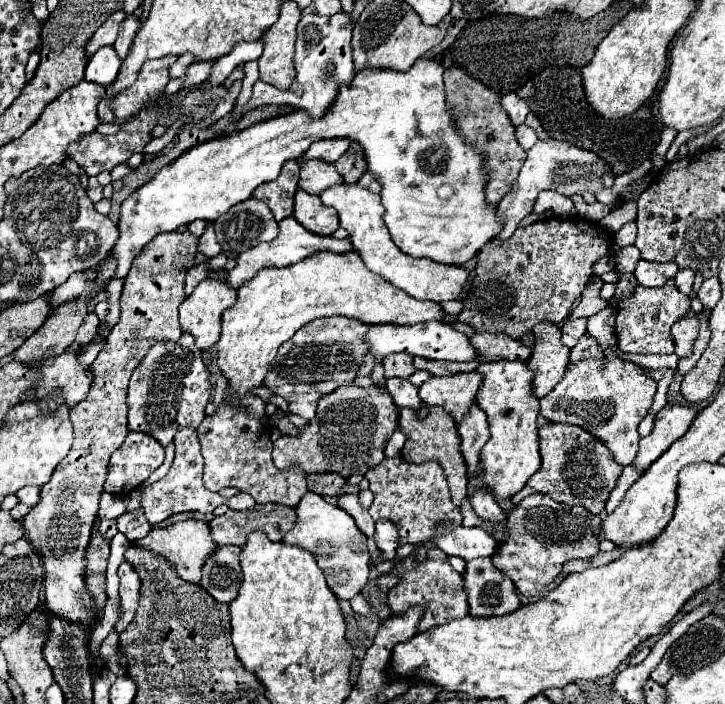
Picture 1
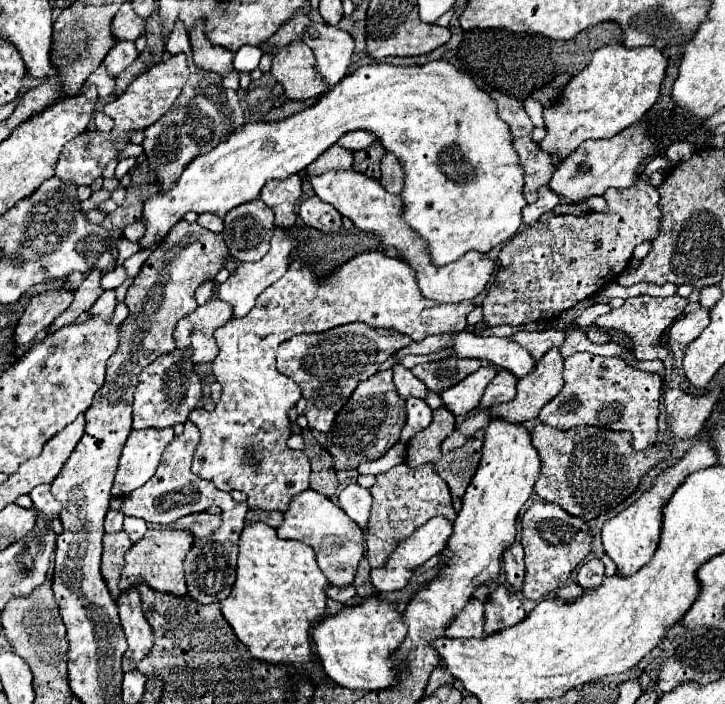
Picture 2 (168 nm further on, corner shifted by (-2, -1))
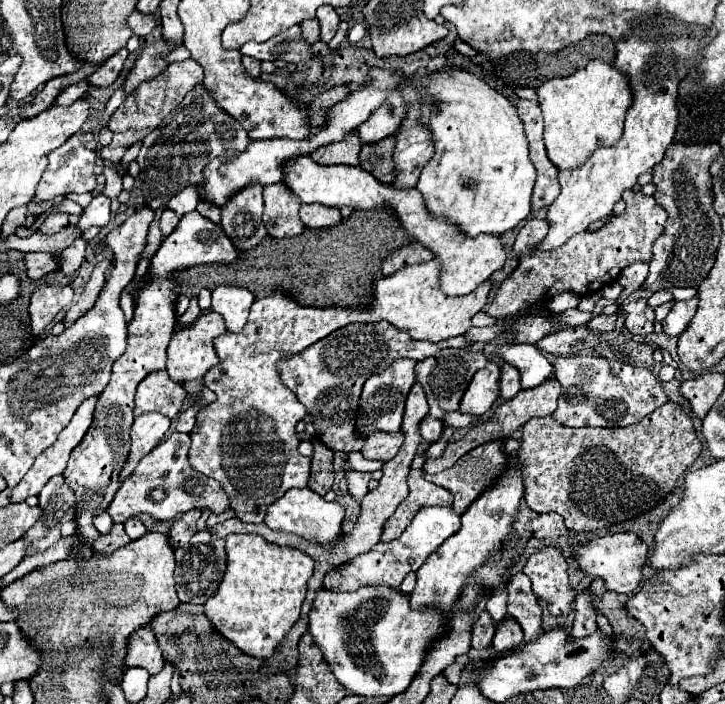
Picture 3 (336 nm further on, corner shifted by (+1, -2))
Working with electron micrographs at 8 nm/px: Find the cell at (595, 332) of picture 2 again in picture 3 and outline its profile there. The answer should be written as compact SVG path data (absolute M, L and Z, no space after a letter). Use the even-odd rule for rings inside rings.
M595 315L595 317L587 323L587 327L589 327L591 331L597 331L597 333L611 333L611 331L613 331L613 325L615 325L615 319L617 319L617 315L609 315L609 317L605 317L605 315Z

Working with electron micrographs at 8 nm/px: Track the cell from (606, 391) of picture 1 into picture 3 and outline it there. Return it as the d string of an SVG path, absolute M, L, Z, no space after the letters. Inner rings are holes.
M561 355L553 361L553 367L555 377L565 389L551 417L567 427L627 427L639 423L667 401L657 377L643 367L633 367L615 359L609 361L605 357L601 361L591 355Z

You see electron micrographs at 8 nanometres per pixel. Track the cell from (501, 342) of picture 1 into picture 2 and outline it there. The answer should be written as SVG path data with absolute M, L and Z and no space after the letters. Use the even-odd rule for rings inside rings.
M542 330L542 332L518 332L512 336L520 346L524 346L534 360L540 360L550 348L560 348L566 334L560 330Z

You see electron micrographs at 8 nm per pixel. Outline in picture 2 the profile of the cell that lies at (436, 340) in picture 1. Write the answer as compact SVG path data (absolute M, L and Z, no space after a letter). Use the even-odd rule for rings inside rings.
M464 330L454 336L454 344L450 348L456 350L456 356L478 358L494 366L506 368L516 378L522 378L536 368L536 360L526 352L526 348L516 344L512 338L482 338Z

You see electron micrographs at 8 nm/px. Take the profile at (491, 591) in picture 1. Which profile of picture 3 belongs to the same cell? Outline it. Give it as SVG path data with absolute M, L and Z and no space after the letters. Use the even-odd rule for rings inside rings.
M507 617L507 619L497 623L495 637L493 637L493 649L495 651L505 653L507 649L519 647L521 641L523 641L523 629L513 617Z

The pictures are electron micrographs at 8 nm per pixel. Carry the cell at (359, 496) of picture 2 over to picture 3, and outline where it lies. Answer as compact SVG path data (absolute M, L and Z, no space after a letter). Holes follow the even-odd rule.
M345 465L345 473L347 473L347 485L349 485L349 493L351 497L361 503L363 497L367 495L367 483L371 479L371 473L361 473L361 471L351 471L347 465Z

